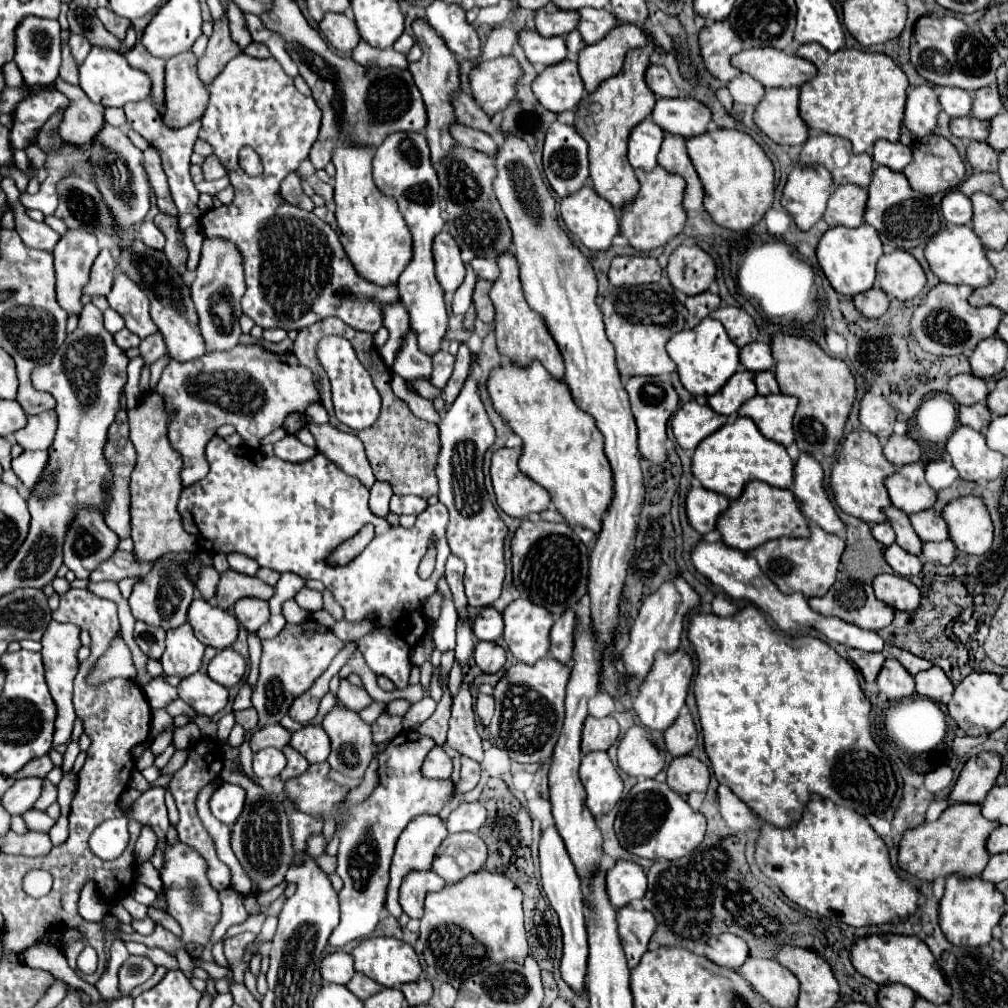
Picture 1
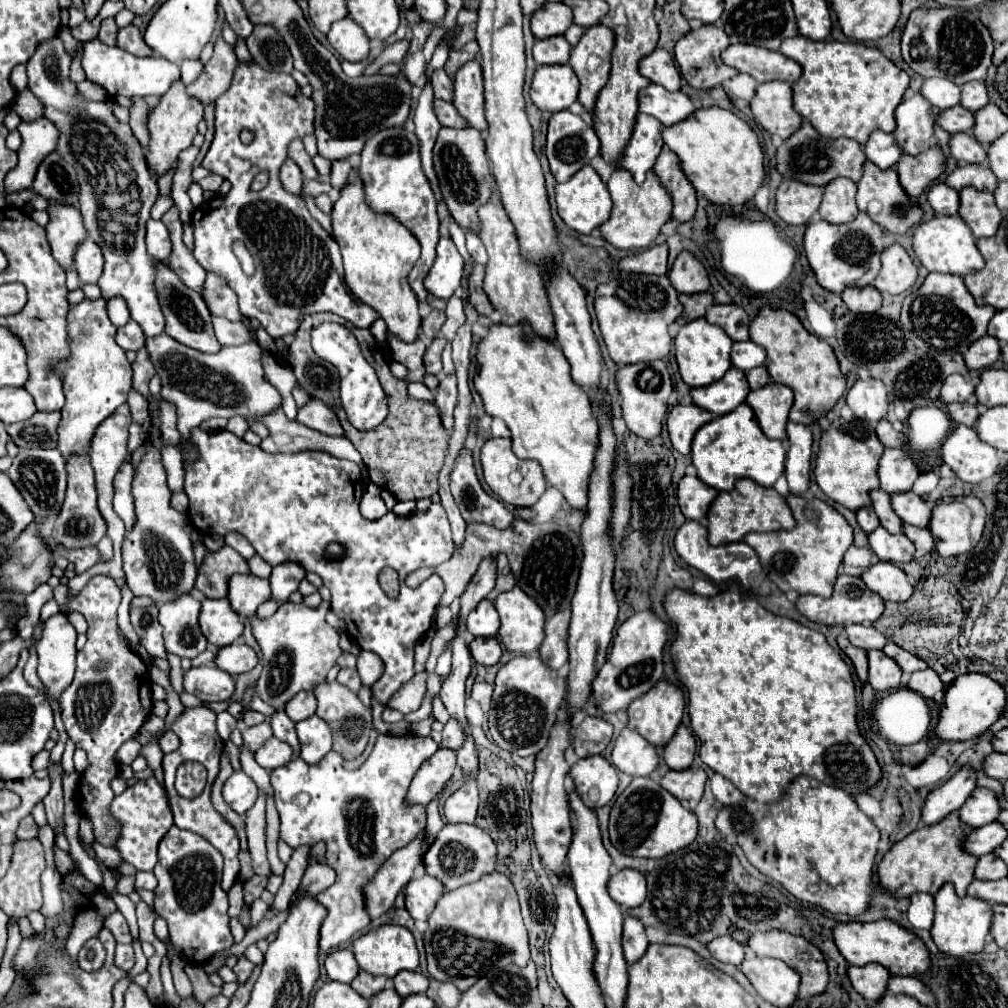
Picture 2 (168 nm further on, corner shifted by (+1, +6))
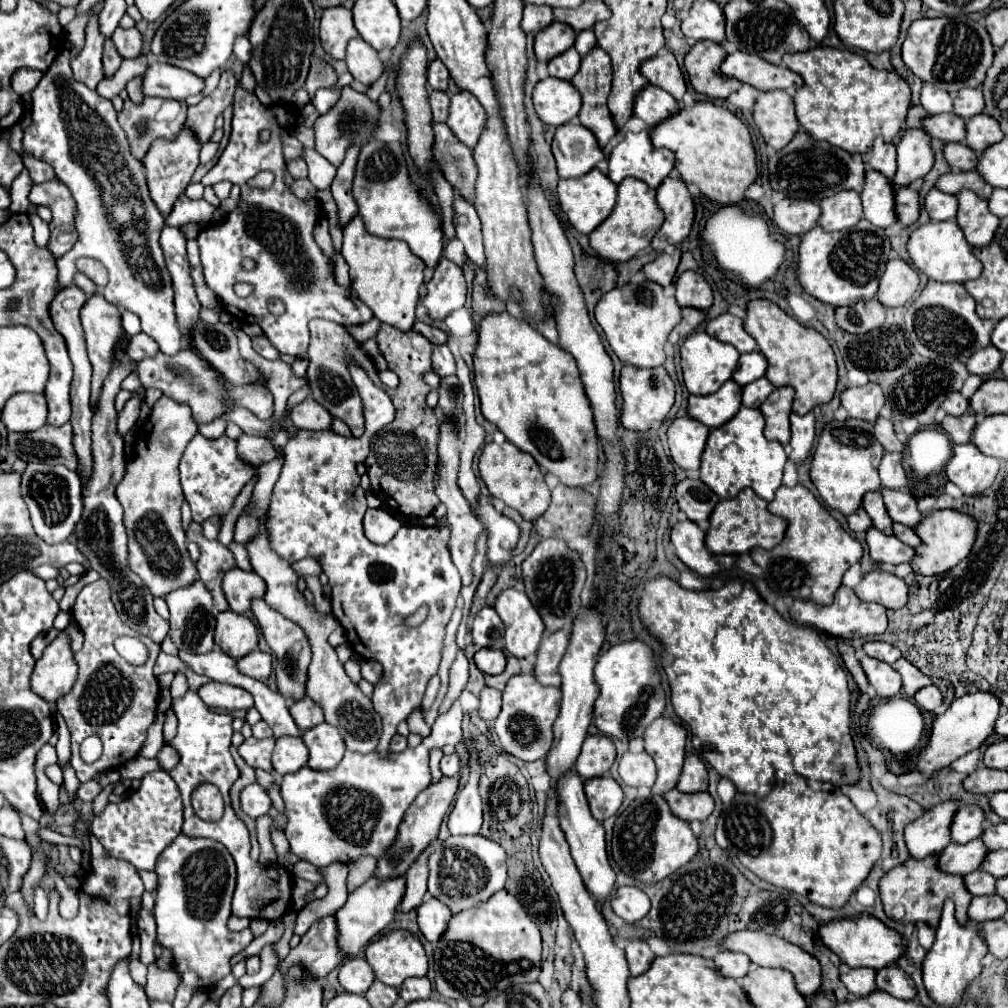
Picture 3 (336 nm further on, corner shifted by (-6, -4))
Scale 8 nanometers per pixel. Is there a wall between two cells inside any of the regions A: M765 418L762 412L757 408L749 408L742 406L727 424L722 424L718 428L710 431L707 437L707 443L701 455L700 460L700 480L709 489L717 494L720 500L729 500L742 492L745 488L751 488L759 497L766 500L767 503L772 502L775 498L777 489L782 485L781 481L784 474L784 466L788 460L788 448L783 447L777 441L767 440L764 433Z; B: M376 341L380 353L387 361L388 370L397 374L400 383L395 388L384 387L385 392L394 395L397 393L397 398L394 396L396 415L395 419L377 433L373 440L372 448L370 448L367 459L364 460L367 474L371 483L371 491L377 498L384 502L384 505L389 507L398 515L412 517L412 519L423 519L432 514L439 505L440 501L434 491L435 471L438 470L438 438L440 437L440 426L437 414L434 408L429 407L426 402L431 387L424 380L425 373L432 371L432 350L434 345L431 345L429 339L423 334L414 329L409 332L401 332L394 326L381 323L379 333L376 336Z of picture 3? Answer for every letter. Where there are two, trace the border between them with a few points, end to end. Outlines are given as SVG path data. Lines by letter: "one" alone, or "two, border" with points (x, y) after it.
A: one
B: one

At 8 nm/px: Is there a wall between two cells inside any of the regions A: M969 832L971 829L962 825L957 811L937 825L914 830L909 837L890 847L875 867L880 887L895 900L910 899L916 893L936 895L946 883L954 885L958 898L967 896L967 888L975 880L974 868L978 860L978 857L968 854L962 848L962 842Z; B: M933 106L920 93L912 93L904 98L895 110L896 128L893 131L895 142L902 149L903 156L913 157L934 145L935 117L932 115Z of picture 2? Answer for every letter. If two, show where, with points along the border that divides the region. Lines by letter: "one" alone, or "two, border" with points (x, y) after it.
A: one
B: one

